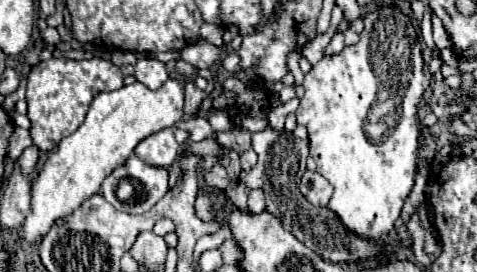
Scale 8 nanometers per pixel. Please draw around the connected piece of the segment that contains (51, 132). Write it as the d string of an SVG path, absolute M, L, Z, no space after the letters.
M49 58L41 60L31 68L27 78L27 118L31 120L29 134L33 144L41 152L51 152L57 144L73 134L89 110L91 100L101 92L111 92L123 86L121 70L103 58L91 60L69 60L69 58Z

